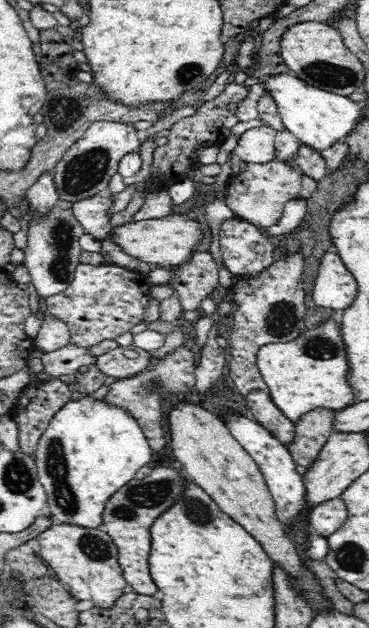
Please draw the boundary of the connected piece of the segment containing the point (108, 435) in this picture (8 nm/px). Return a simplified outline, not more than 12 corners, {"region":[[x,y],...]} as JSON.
{"region":[[70,399],[35,450],[53,523],[101,528],[152,460],[130,411]]}

